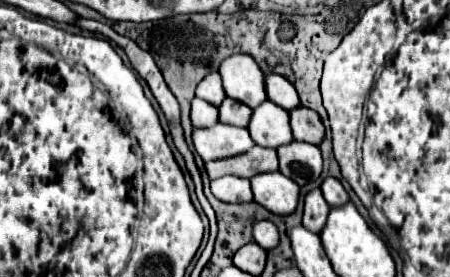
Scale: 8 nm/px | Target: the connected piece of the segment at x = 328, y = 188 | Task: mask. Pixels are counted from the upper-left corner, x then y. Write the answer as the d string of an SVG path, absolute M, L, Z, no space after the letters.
M325 179L323 181L323 185L321 185L321 193L323 193L323 197L325 197L325 201L331 205L331 207L339 207L339 205L345 205L345 201L349 201L349 195L347 195L347 191L343 189L343 185L341 185L341 181L337 181L337 179Z

